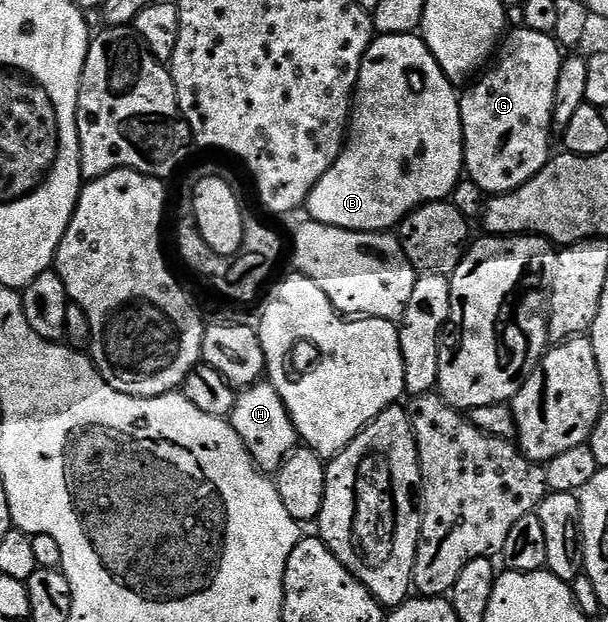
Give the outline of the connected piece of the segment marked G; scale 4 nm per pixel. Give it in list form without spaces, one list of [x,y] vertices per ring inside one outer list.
[[[515,28],[511,37],[501,42],[496,53],[498,62],[491,73],[483,72],[478,82],[467,93],[461,94],[462,142],[466,148],[465,172],[486,195],[501,195],[516,191],[528,179],[537,175],[550,162],[550,133],[554,124],[556,79],[560,79],[563,50],[549,33]]]

